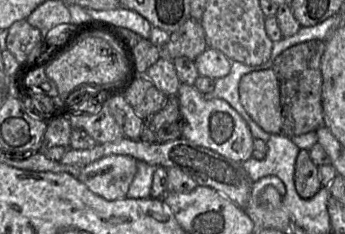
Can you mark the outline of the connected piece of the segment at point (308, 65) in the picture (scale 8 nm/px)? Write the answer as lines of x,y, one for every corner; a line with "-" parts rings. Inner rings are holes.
325,40
307,41
279,54
271,67
280,87
282,135
295,137
323,127
321,58

